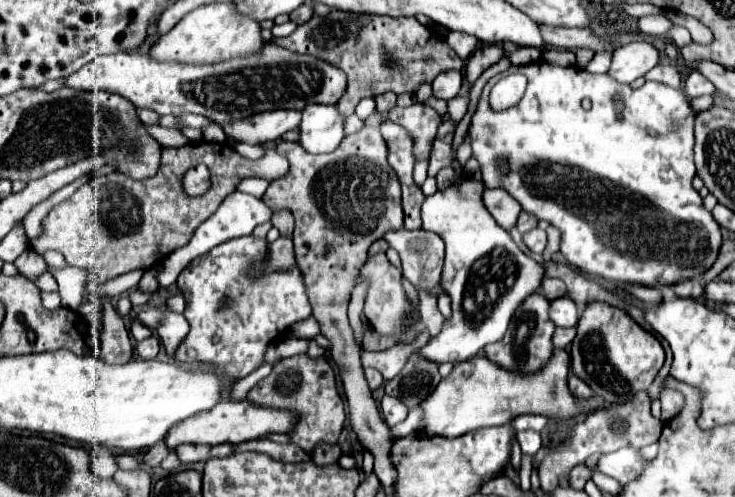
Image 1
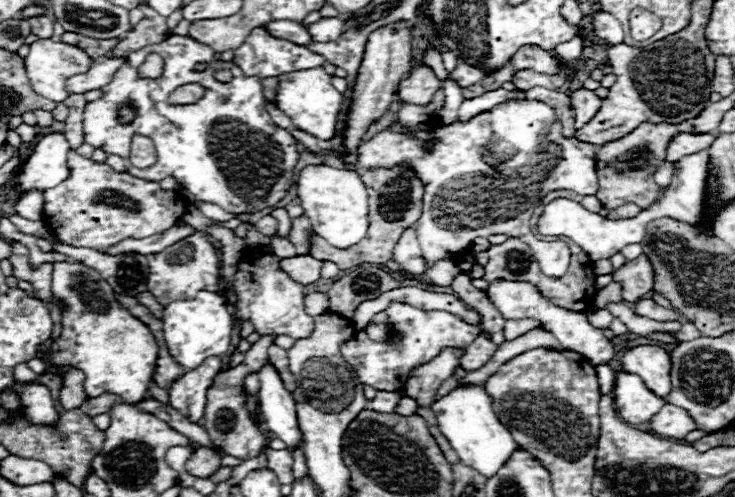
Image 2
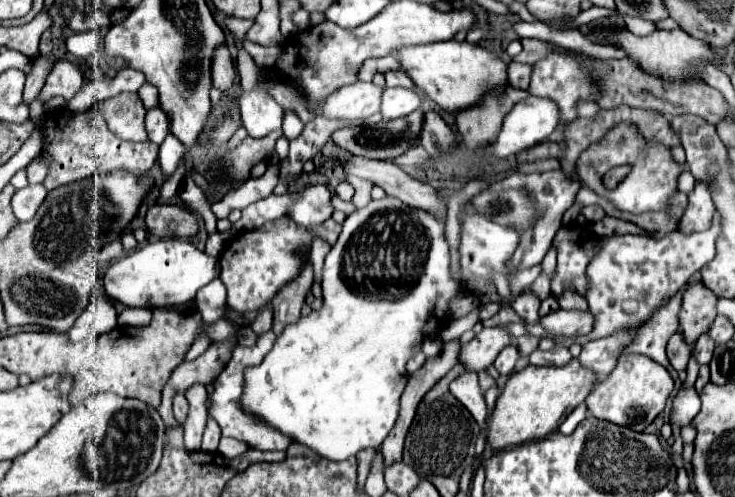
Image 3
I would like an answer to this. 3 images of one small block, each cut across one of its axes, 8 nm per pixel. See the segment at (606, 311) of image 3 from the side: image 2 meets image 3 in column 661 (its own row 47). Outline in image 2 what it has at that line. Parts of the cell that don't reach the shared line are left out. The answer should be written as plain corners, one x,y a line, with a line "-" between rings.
264,26
254,28
246,36
244,44
234,50
234,64
240,66
240,70
246,76
260,76
260,78
274,78
274,76
280,76
284,72
316,68
316,66
322,66
322,62
324,62
324,56
308,50
308,46
300,46
300,44
292,44
290,40
276,38

